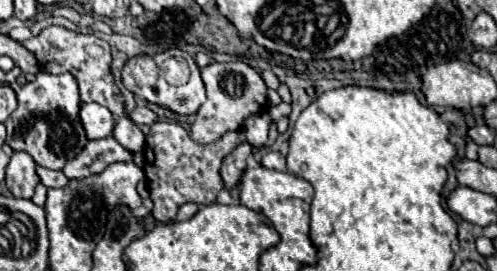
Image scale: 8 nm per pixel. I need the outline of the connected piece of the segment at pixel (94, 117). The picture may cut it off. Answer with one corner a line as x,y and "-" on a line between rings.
81,102
79,118
81,118
81,124
83,124
85,134
87,134
89,140
107,138
113,132
113,116
101,104
95,104
95,102
85,104
85,102

